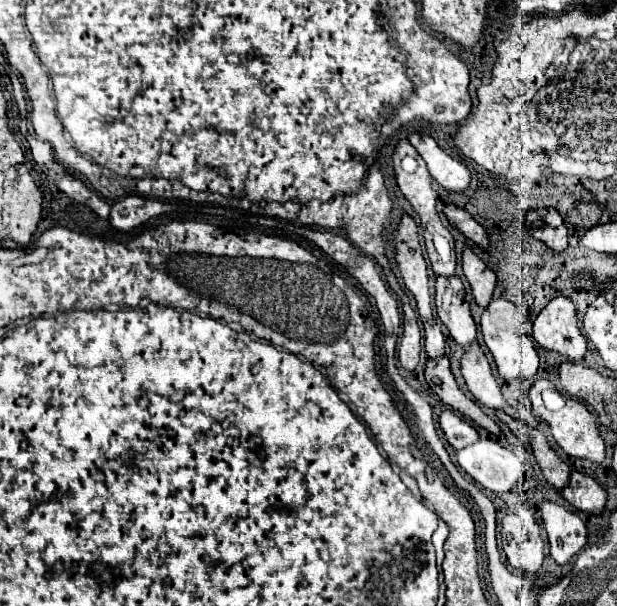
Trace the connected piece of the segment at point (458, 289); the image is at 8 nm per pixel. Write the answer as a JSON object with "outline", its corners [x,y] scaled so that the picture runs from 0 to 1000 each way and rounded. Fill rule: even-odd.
{"outline":[[[733,455],[733,459],[707,459],[707,508],[710,508],[710,521],[713,521],[716,535],[729,545],[729,554],[749,574],[759,574],[771,561],[771,535],[768,535],[768,528],[762,521],[759,498],[752,495],[752,472],[749,472],[746,459],[739,459],[739,455]]]}

